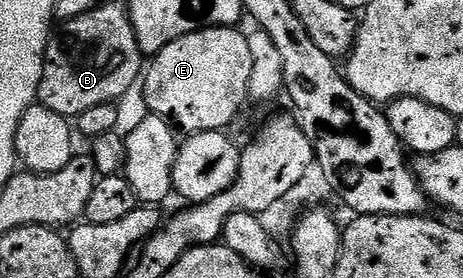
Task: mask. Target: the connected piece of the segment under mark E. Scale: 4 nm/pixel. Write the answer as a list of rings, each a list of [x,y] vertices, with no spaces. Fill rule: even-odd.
[[[236,27],[202,28],[175,42],[171,42],[156,56],[143,76],[145,84],[145,104],[154,116],[161,116],[172,122],[182,133],[220,132],[228,129],[228,124],[241,112],[241,107],[249,100],[251,82],[251,46],[249,37]]]

